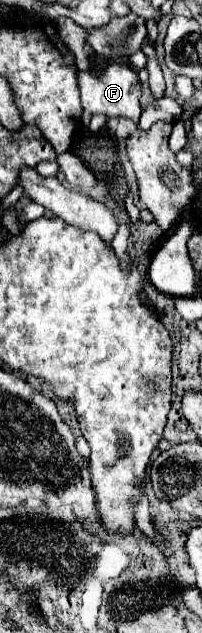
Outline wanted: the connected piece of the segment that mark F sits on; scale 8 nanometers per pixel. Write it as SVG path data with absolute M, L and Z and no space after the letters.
M112 63L102 75L78 73L78 87L80 87L82 107L92 115L102 113L106 117L128 117L134 123L138 123L138 117L142 113L142 107L140 107L142 85L140 85L138 73L132 67L124 63Z

